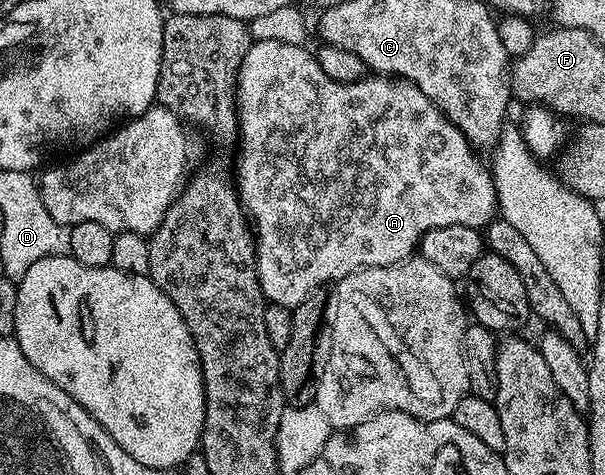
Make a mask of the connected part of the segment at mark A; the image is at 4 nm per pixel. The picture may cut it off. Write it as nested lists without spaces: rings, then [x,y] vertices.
[[[264,40],[263,42],[251,41],[248,52],[242,61],[242,67],[238,73],[238,136],[240,145],[238,150],[238,178],[236,177],[236,189],[239,199],[242,203],[243,210],[246,211],[249,221],[252,223],[252,229],[256,235],[256,245],[258,247],[258,279],[260,280],[260,288],[262,295],[265,296],[267,303],[275,306],[289,306],[291,308],[299,306],[313,290],[325,287],[327,284],[333,284],[344,276],[348,276],[357,270],[367,270],[373,266],[395,266],[398,262],[405,262],[419,249],[422,237],[432,228],[448,228],[449,226],[473,226],[475,228],[484,228],[489,222],[493,222],[499,213],[498,193],[494,187],[493,173],[477,158],[475,147],[470,145],[468,139],[462,135],[460,128],[456,128],[446,119],[443,114],[436,108],[436,104],[432,104],[432,100],[428,100],[428,96],[424,96],[424,92],[420,92],[420,88],[416,88],[411,82],[403,82],[393,76],[364,76],[359,82],[337,82],[328,76],[324,76],[324,72],[320,68],[317,57],[313,53],[306,51],[305,45],[297,46],[296,44],[280,44],[276,40]]]

